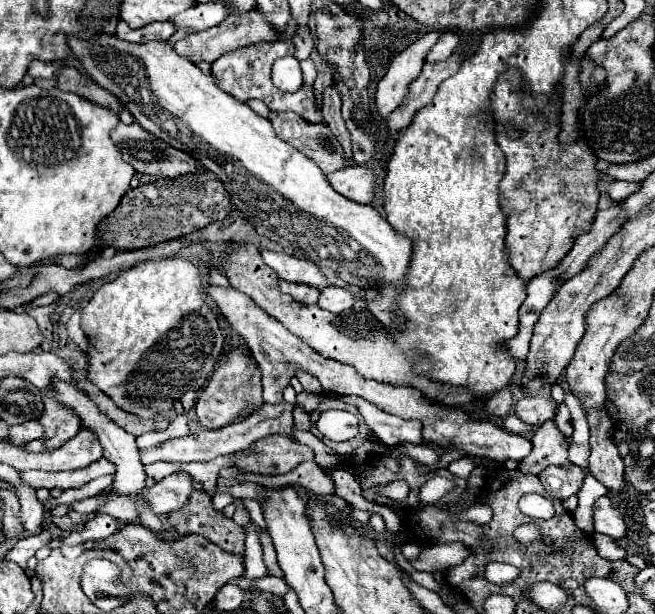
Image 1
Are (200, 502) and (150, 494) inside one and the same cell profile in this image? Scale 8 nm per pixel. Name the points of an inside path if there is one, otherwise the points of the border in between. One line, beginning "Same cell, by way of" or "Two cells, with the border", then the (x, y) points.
Two cells, with the border (165, 517), (168, 514), (175, 512), (177, 509), (180, 509), (183, 505), (186, 505), (187, 501), (190, 499), (191, 493), (194, 490)

